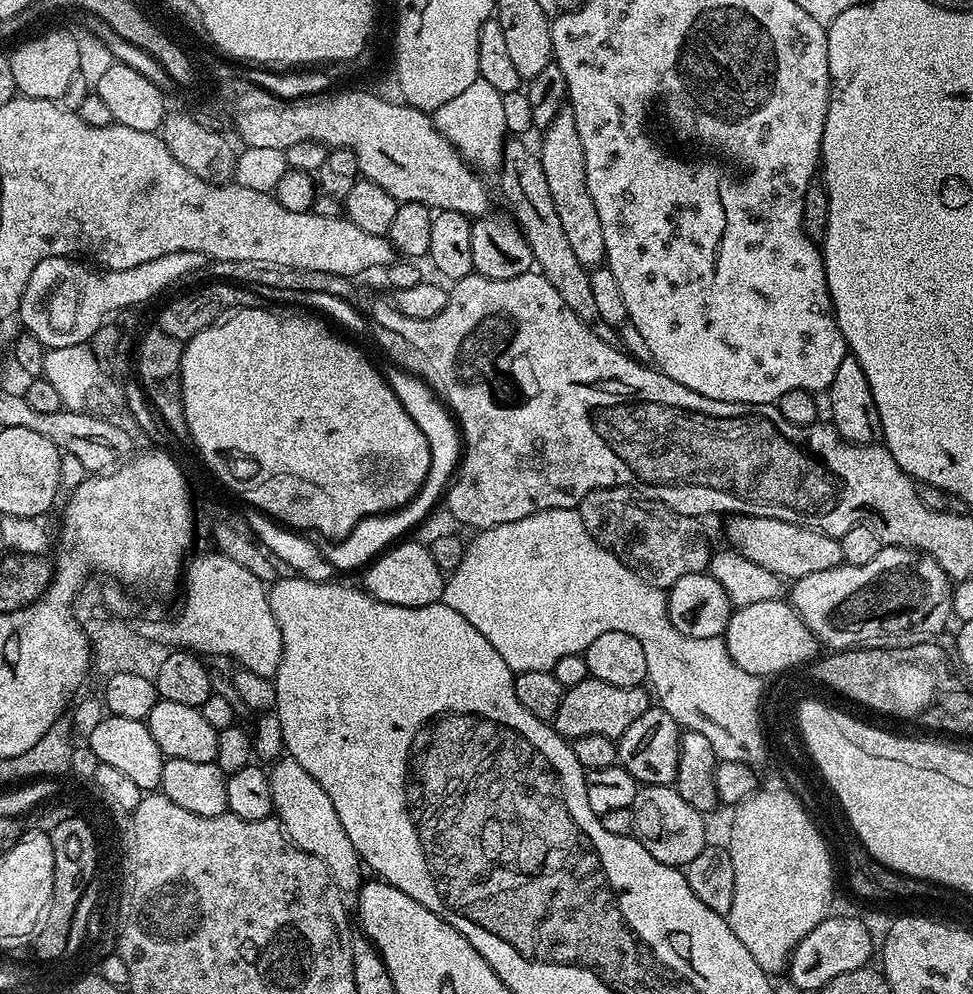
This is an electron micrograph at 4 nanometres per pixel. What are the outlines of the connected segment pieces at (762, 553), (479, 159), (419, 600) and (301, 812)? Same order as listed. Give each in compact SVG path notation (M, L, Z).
M736 514L729 520L732 520L728 524L728 540L732 543L729 545L750 562L770 570L785 581L795 582L806 578L806 574L819 574L821 570L837 568L844 563L842 546L835 536L827 536L801 524L765 516Z
M477 79L458 94L458 98L450 98L434 113L437 130L452 143L457 152L468 161L477 173L499 173L503 162L506 129L502 118L502 94L490 86L490 82Z
M397 543L376 556L367 565L363 573L363 591L376 600L394 606L410 606L421 608L437 603L444 594L445 573L438 570L438 562L434 562L431 551L420 544Z
M284 758L276 769L271 769L270 779L272 807L289 840L303 852L309 852L314 858L326 862L326 870L330 870L330 878L341 893L359 893L362 861L354 850L354 842L350 842L350 837L338 818L338 810L334 810L334 802L330 802L326 790L322 790L322 786L318 786L318 782L314 782L314 778L310 778L310 774L306 774L306 770L302 770L302 766L298 766L298 762L290 758Z

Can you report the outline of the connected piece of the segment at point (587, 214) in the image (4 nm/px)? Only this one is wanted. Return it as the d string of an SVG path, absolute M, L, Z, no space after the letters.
M565 106L560 113L550 122L550 126L543 129L544 141L538 147L539 160L542 170L545 171L547 185L550 186L551 197L554 198L554 207L558 212L559 221L562 222L567 241L574 250L575 257L591 270L605 263L604 239L602 238L602 222L598 222L598 210L594 210L594 198L590 198L590 190L586 190L586 154L582 154L582 138L578 138L578 126L574 122L571 107Z

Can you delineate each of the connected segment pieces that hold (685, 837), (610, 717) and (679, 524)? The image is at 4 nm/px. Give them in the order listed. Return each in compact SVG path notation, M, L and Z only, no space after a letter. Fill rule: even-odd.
M641 785L636 791L631 810L637 840L664 865L687 867L708 846L705 815L686 802L673 785Z
M586 678L573 688L564 689L564 697L558 706L556 716L550 721L559 736L571 742L586 734L602 734L619 738L637 718L642 718L650 707L650 696L643 687L627 688L626 686L610 686L610 682L602 682Z
M627 486L599 488L586 494L578 511L592 539L611 548L614 555L650 586L667 590L678 578L698 574L709 567L710 547L697 517L683 516L665 504L641 498Z

